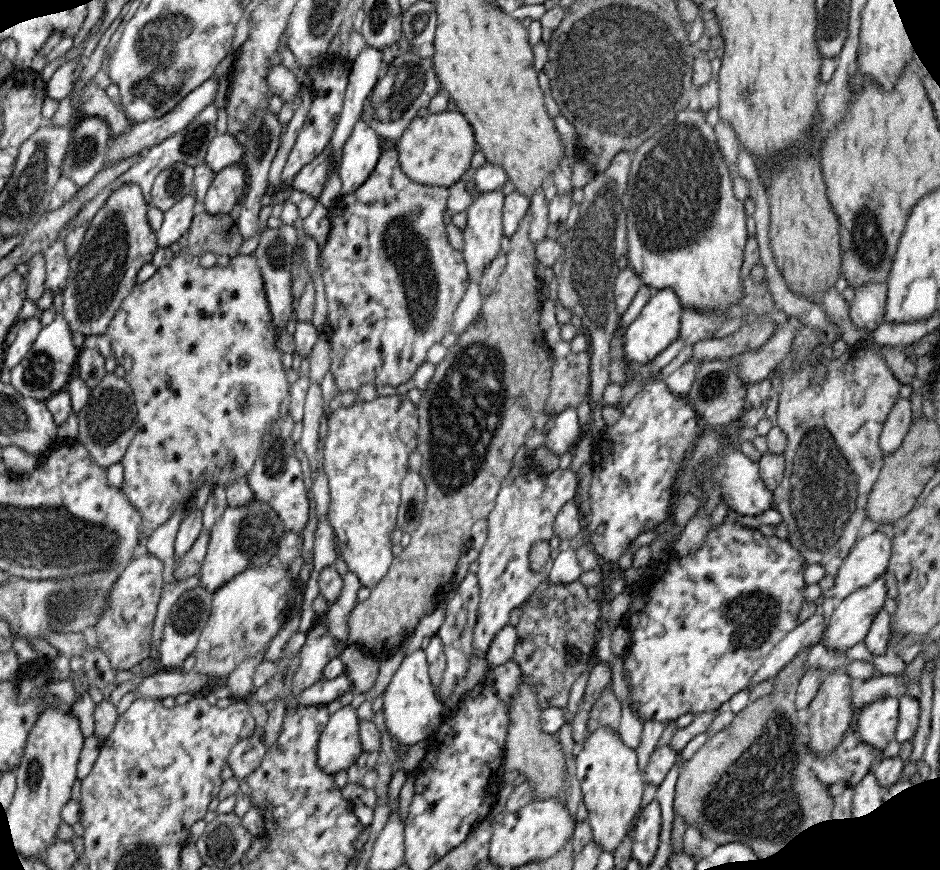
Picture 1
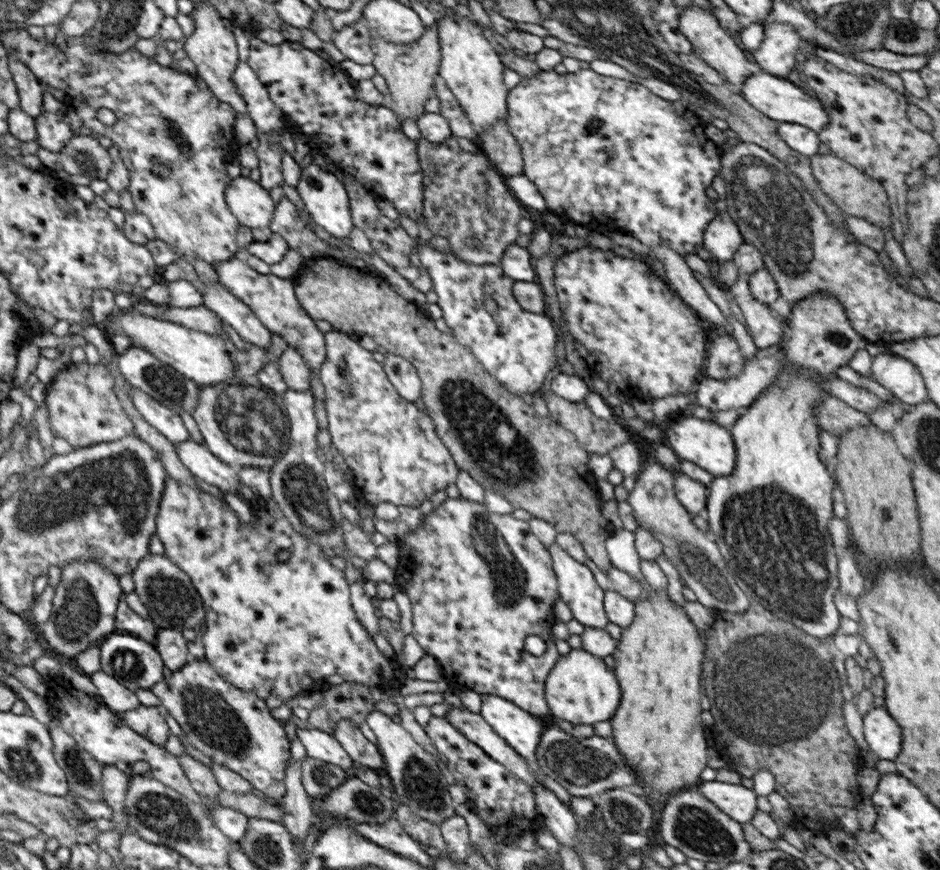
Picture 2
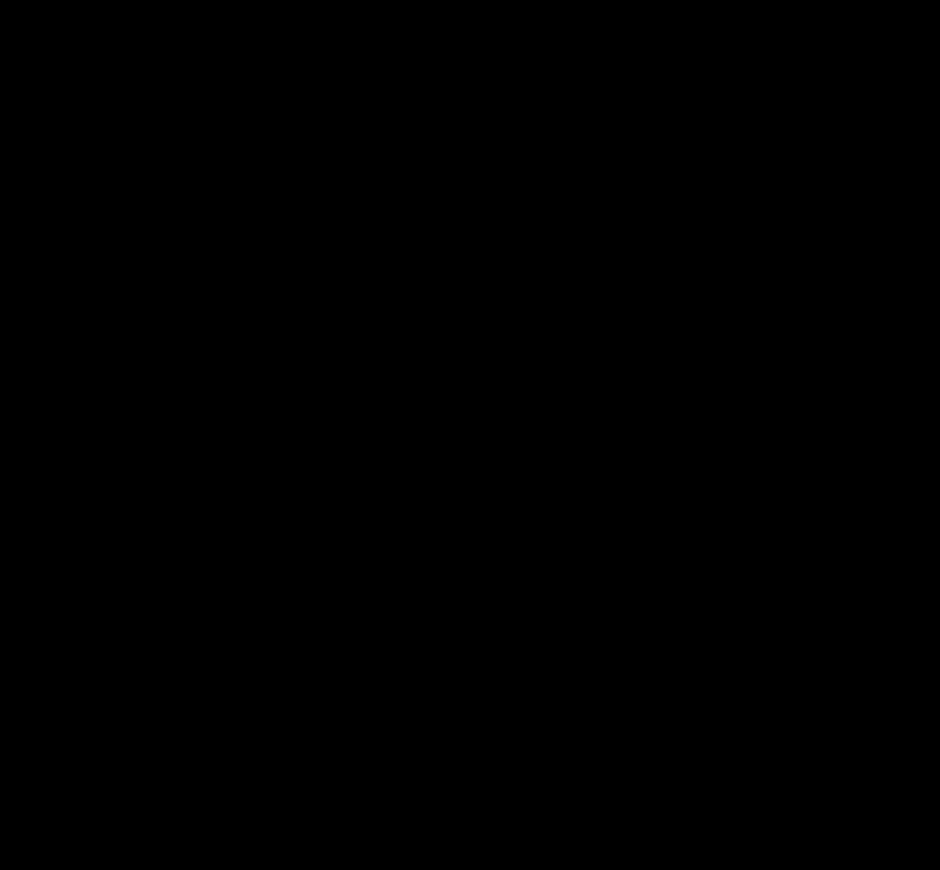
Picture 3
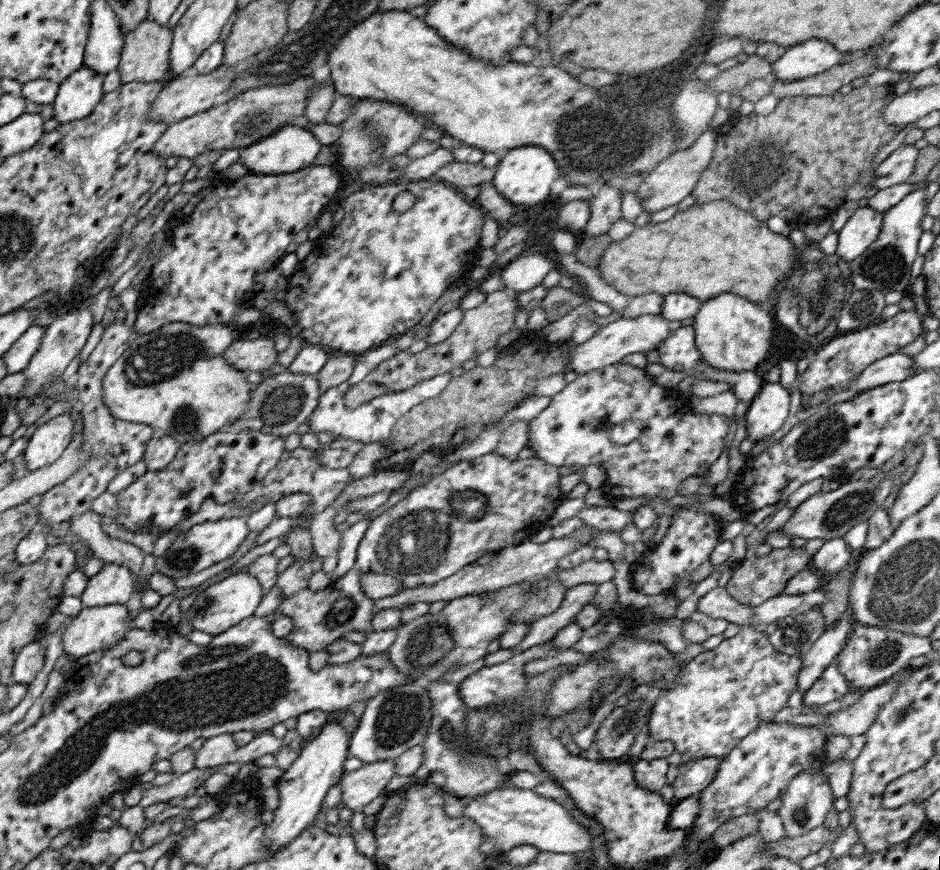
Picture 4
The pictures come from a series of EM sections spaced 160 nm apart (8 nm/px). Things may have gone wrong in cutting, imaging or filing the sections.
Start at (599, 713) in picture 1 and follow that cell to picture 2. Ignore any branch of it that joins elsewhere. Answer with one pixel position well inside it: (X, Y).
(498, 144)

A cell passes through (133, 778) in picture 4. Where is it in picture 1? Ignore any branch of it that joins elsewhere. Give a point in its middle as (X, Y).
(311, 833)

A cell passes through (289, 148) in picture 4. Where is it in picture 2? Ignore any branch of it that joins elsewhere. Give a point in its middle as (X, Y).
(722, 238)

